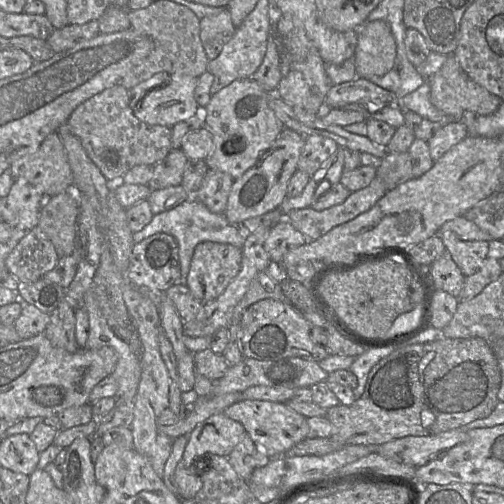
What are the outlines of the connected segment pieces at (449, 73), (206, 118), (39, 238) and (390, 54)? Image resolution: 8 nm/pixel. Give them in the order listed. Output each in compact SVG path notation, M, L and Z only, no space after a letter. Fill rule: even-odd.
M449 55L435 74L426 78L430 86L430 101L441 112L453 120L460 120L465 111L478 115L491 115L497 111L502 99L478 85L464 72L454 55Z
M253 78L239 79L212 95L205 108L199 106L203 126L213 135L213 151L206 159L209 169L237 179L255 165L285 128L268 105L273 92L267 92Z
M36 226L18 242L5 263L12 278L22 282L34 282L51 271L58 260L54 245Z
M383 20L366 22L357 33L355 67L357 78L383 76L393 67L397 47L389 24Z

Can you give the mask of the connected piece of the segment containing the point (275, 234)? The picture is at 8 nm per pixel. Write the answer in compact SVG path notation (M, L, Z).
M282 219L270 229L264 249L275 263L281 263L287 252L308 242L307 237L298 231L287 219Z

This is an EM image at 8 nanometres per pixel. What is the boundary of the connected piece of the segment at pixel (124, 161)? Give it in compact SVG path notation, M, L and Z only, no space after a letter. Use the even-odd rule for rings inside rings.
M122 84L103 90L80 104L67 121L89 158L102 175L116 184L134 166L154 166L172 150L172 127L149 125L137 119L130 107L129 90Z

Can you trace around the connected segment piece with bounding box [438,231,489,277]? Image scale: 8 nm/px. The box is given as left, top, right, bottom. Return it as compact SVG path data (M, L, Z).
M451 231L438 234L465 277L476 273L488 258L489 242L487 241L464 241Z

